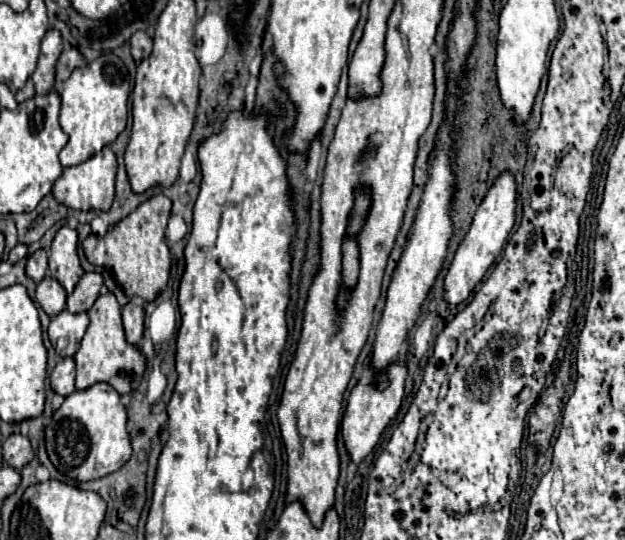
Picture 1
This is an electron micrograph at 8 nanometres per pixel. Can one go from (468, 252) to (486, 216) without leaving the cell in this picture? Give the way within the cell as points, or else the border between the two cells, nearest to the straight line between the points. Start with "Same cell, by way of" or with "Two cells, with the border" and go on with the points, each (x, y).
Same cell, by way of (480, 227)

